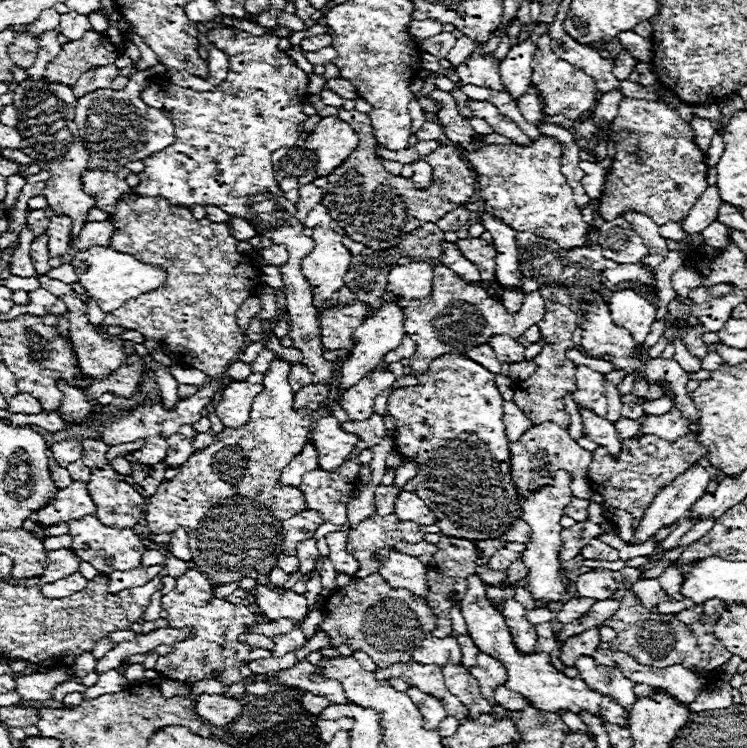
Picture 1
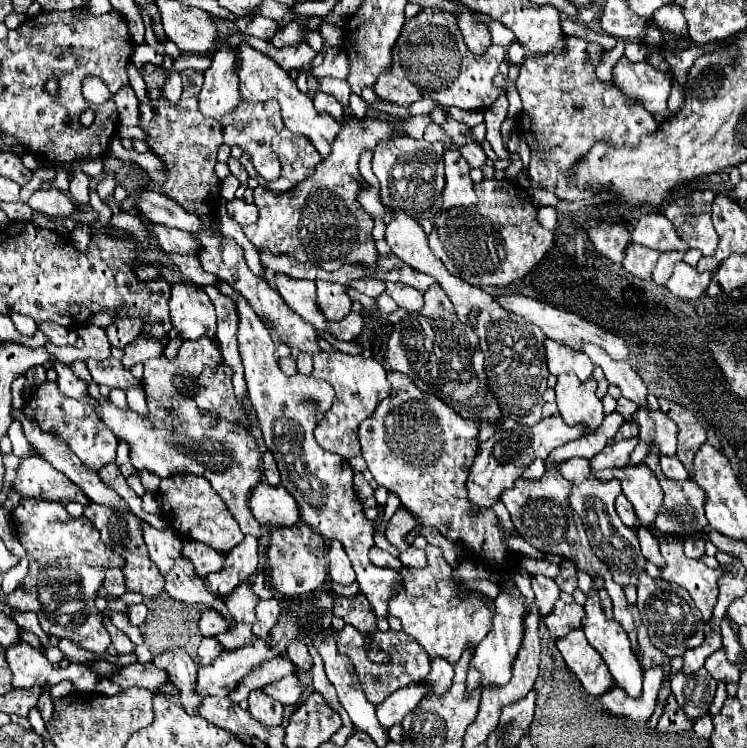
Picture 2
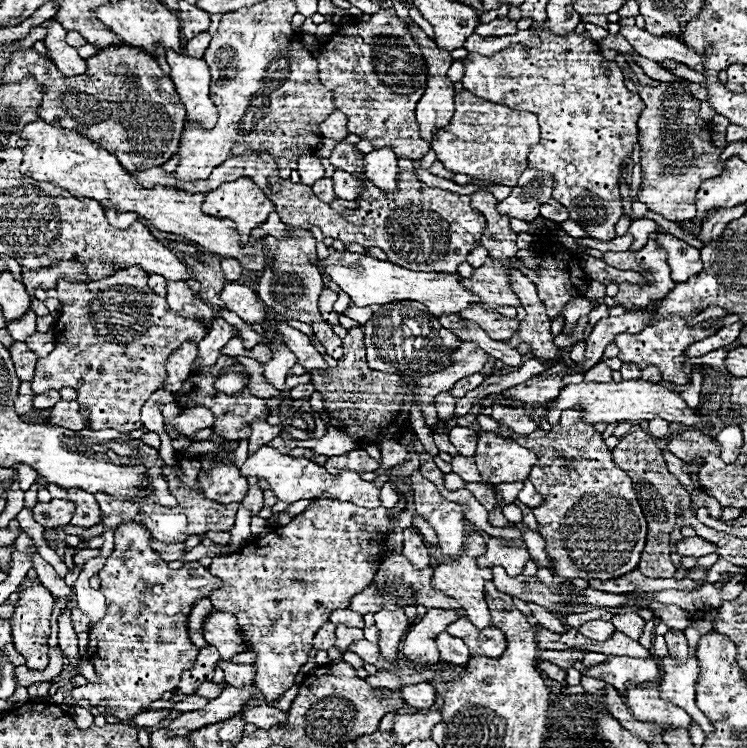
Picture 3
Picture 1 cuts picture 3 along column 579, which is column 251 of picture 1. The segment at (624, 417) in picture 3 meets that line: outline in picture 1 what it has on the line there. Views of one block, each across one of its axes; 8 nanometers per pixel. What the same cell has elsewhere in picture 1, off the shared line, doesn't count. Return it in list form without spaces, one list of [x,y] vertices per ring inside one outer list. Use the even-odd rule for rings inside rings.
[[[232,382],[220,396],[216,406],[216,416],[228,428],[238,428],[248,422],[248,414],[252,410],[254,398],[264,390],[262,384],[248,382]]]

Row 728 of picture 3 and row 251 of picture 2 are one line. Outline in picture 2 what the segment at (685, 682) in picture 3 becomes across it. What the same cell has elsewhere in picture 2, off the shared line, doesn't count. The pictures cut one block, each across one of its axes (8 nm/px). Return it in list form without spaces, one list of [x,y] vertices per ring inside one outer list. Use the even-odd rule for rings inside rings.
[[[696,190],[684,198],[676,198],[674,202],[670,202],[666,208],[664,208],[664,216],[676,224],[678,228],[678,234],[682,234],[682,240],[690,246],[690,248],[698,248],[702,250],[704,256],[710,256],[716,246],[718,246],[718,234],[712,226],[712,202],[714,202],[714,194],[712,190]]]

